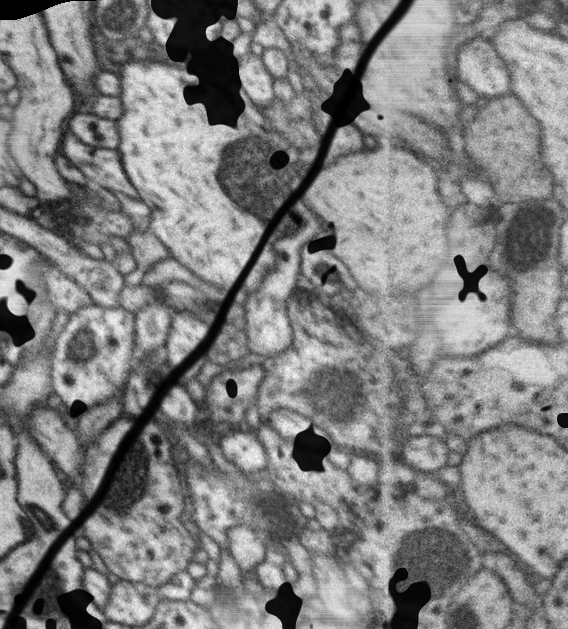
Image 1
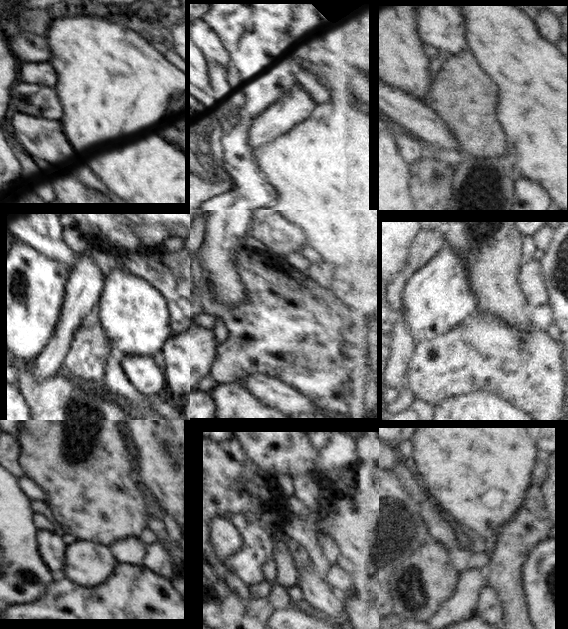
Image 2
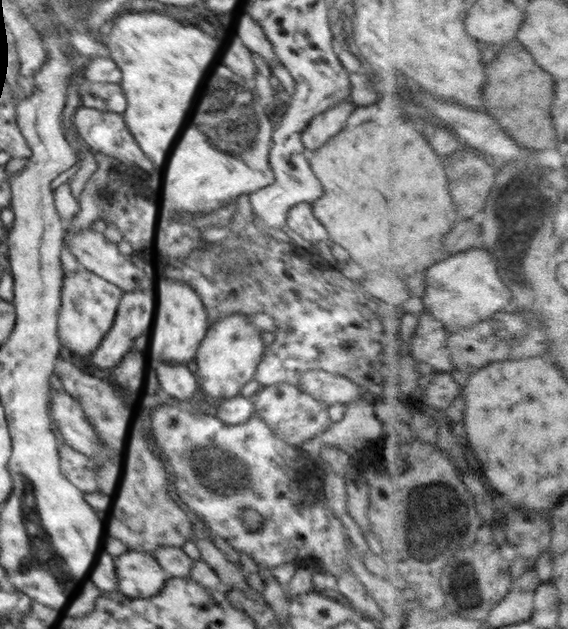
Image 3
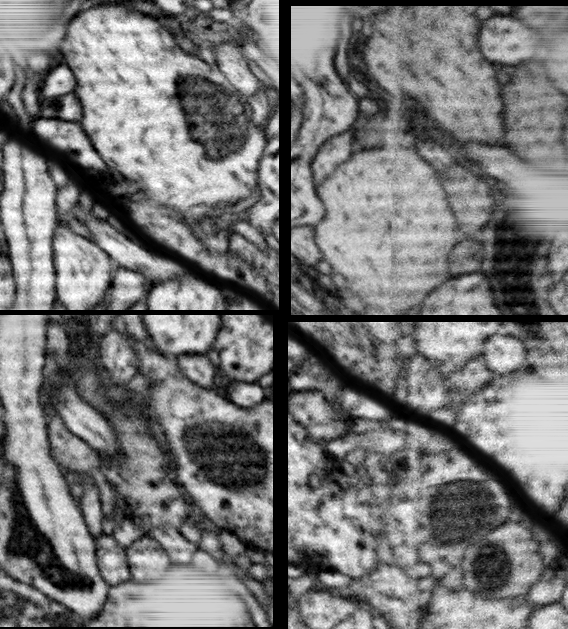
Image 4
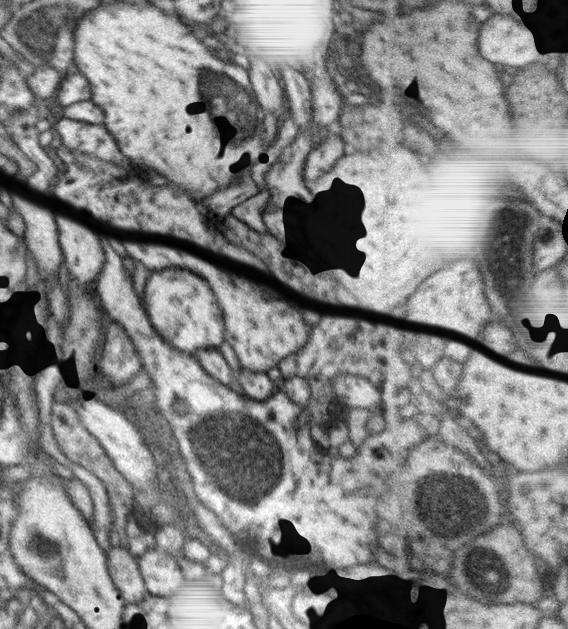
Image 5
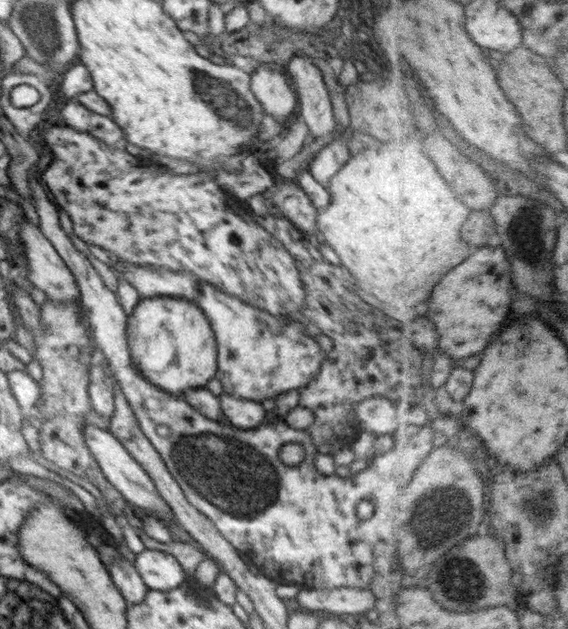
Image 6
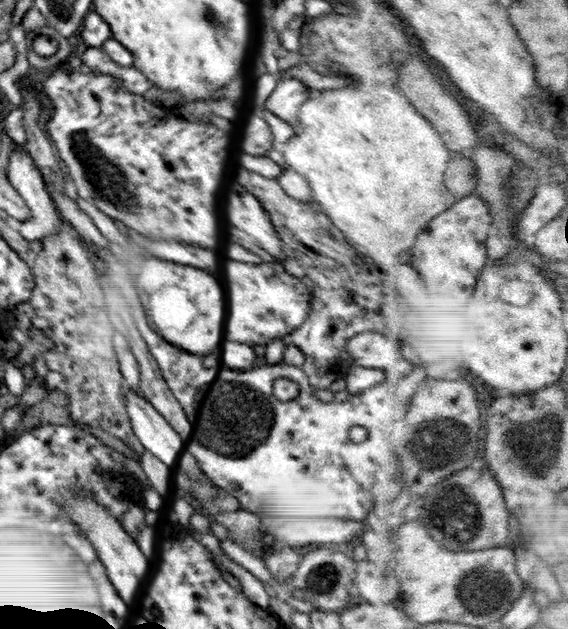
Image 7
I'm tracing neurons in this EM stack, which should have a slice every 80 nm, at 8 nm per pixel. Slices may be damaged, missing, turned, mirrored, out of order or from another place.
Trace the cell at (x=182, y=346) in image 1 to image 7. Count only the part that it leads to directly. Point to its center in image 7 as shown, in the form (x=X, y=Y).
(x=183, y=305)

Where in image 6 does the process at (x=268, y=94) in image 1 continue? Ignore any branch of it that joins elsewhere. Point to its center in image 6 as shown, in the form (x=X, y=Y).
(x=272, y=88)

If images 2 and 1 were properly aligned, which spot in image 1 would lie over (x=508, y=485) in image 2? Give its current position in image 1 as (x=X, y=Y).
(x=563, y=514)

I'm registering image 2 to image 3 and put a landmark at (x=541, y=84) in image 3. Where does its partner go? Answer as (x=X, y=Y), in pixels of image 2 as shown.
(x=492, y=90)

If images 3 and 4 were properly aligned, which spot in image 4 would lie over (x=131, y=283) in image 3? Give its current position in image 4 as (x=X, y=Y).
(x=127, y=256)

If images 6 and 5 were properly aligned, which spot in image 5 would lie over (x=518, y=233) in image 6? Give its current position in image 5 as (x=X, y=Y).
(x=495, y=242)

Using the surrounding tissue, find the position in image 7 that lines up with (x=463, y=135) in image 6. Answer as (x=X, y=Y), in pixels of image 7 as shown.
(x=454, y=74)

